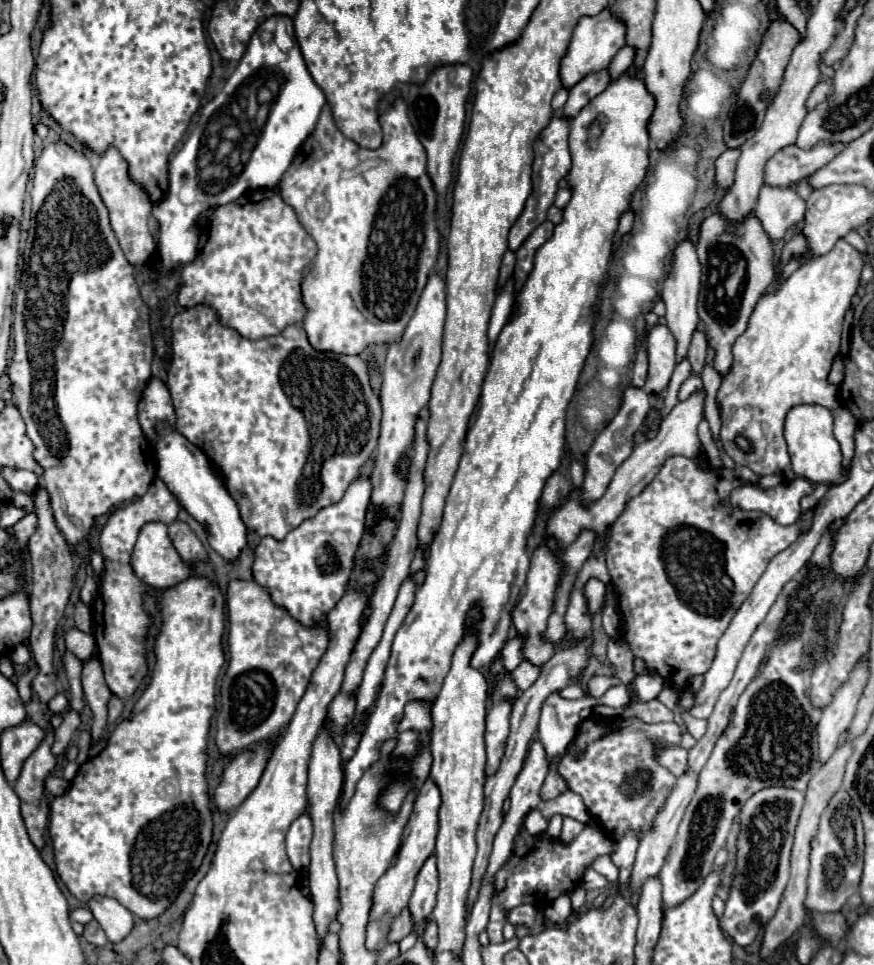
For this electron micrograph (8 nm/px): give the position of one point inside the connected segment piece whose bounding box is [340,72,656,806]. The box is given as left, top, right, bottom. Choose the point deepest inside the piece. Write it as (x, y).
(479, 555)

